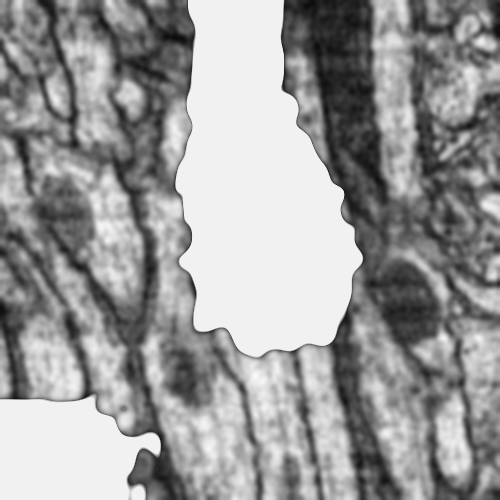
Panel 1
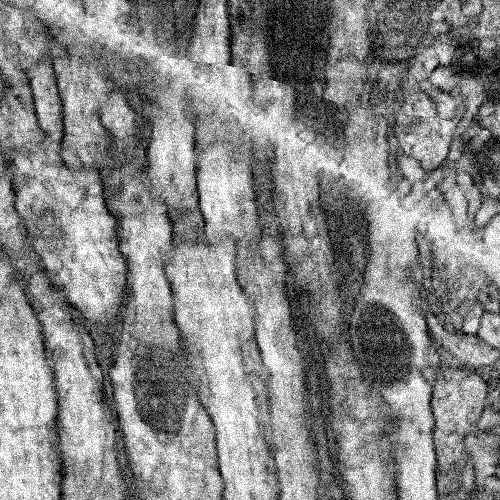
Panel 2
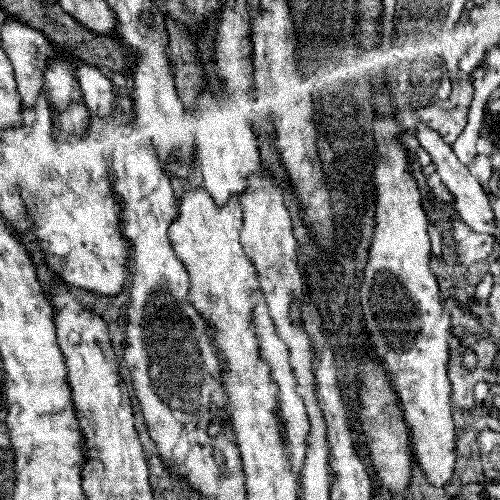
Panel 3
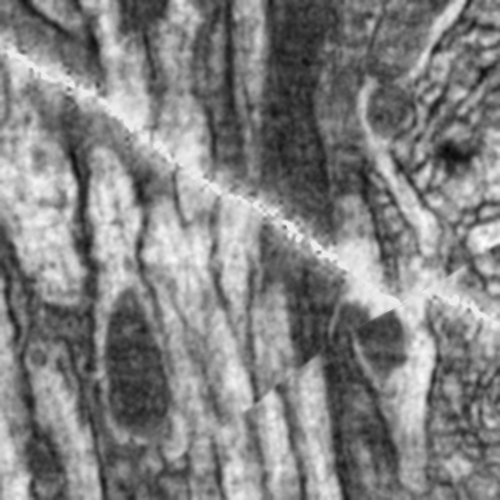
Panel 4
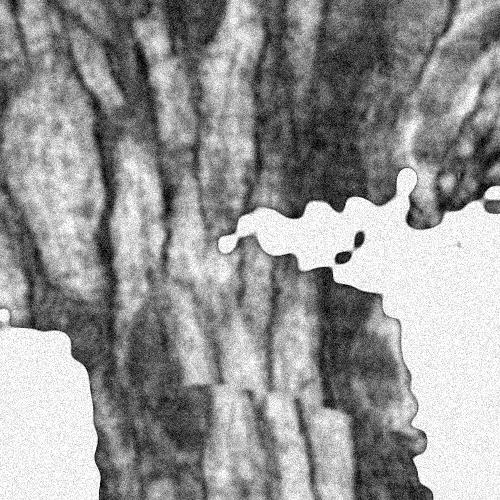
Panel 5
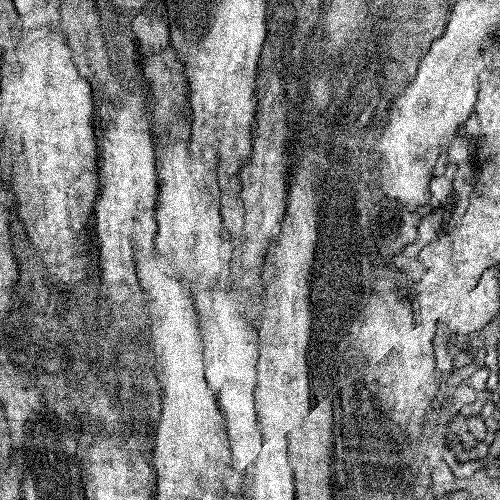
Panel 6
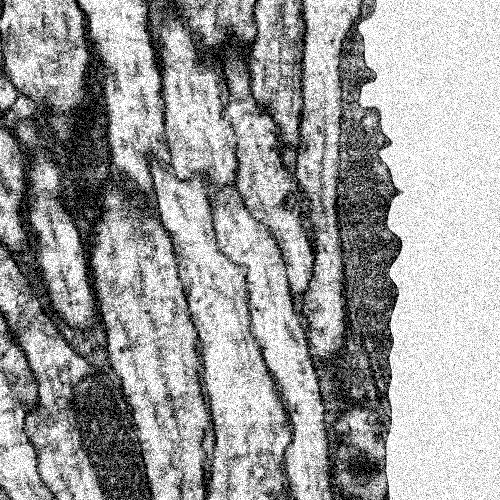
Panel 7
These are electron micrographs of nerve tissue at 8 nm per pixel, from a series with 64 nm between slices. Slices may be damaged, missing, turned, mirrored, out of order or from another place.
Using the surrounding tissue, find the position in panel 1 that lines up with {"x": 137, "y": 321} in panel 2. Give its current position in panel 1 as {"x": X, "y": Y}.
{"x": 160, "y": 294}

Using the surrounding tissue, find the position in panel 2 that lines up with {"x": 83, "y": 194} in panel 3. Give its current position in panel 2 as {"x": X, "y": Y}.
{"x": 77, "y": 210}

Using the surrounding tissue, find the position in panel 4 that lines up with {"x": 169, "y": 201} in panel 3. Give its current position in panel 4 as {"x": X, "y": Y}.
{"x": 141, "y": 225}

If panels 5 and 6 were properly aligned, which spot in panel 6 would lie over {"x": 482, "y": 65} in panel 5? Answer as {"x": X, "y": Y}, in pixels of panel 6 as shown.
{"x": 479, "y": 70}

